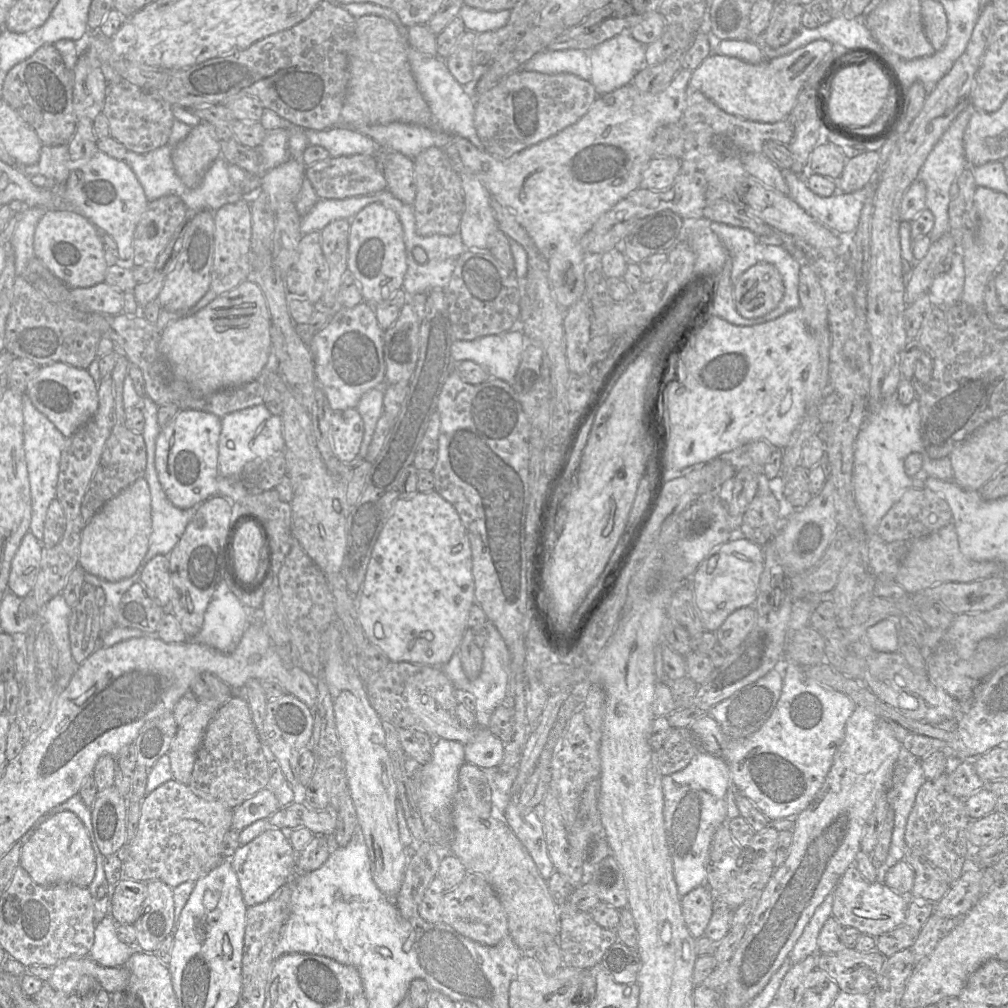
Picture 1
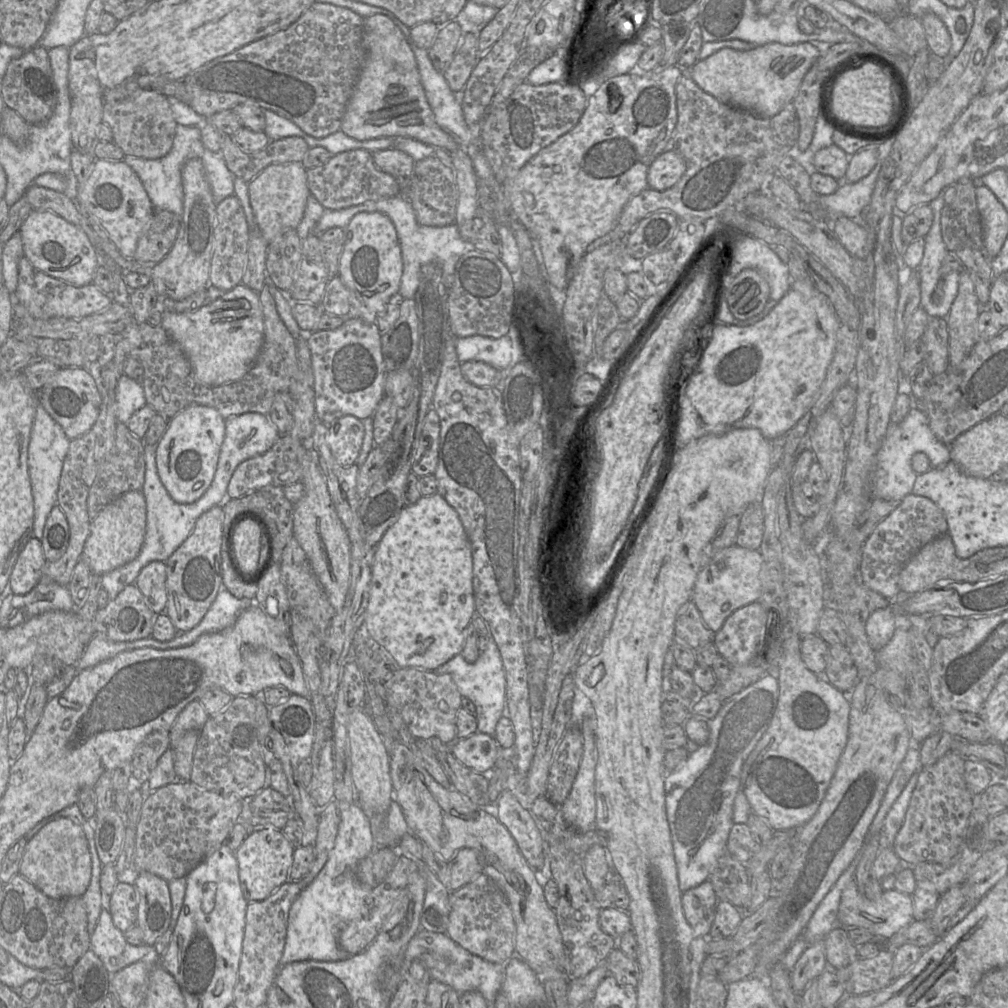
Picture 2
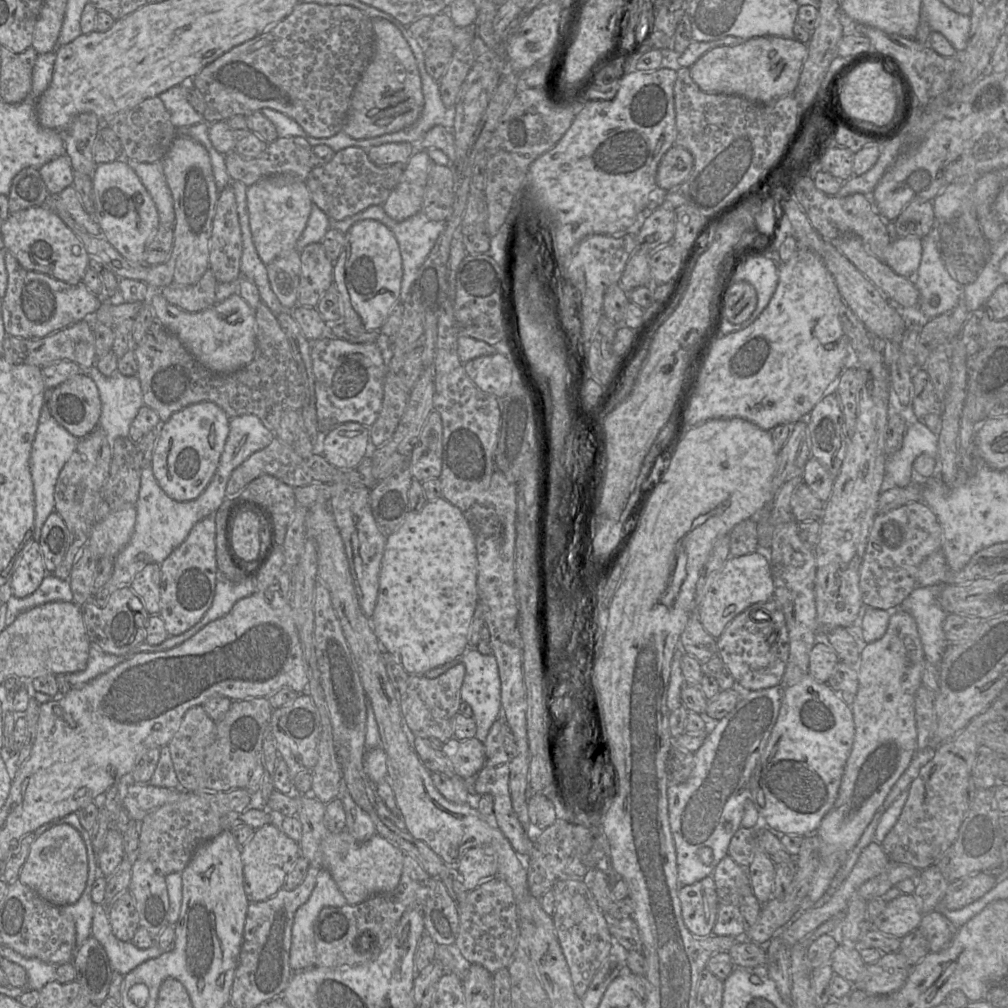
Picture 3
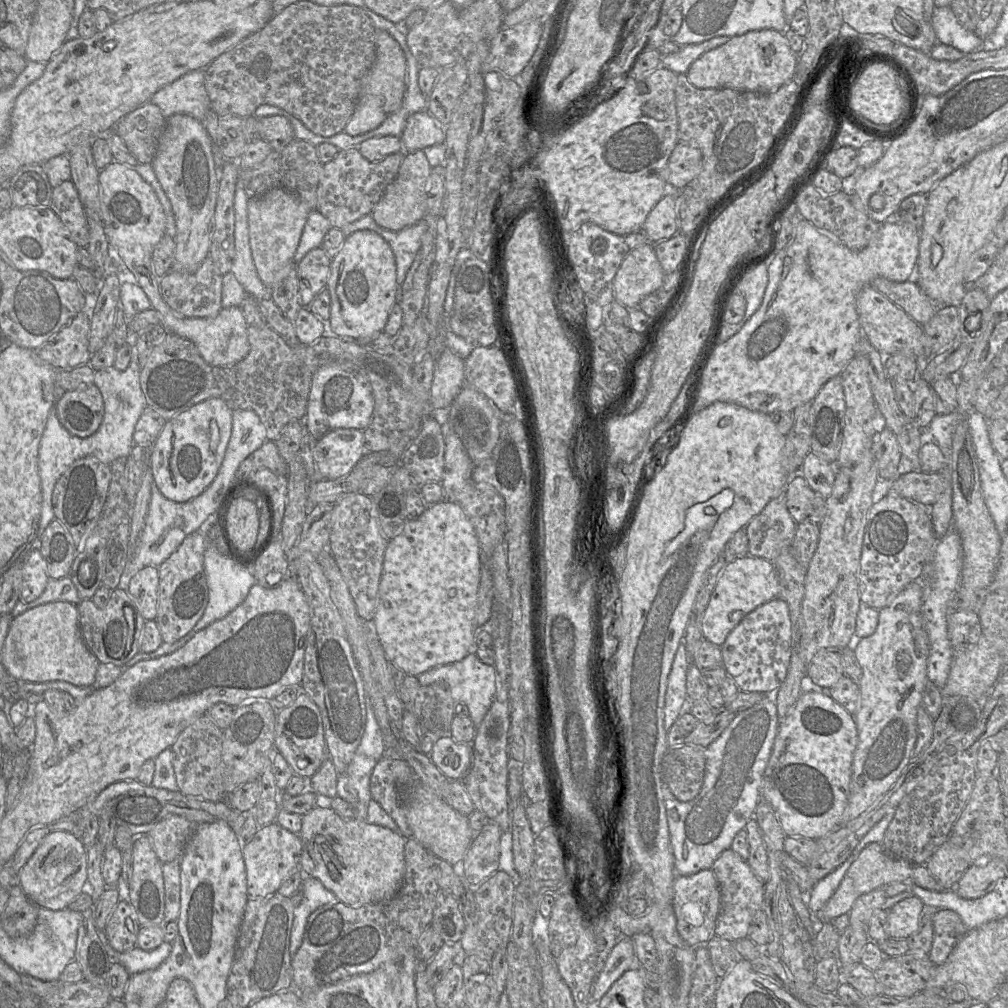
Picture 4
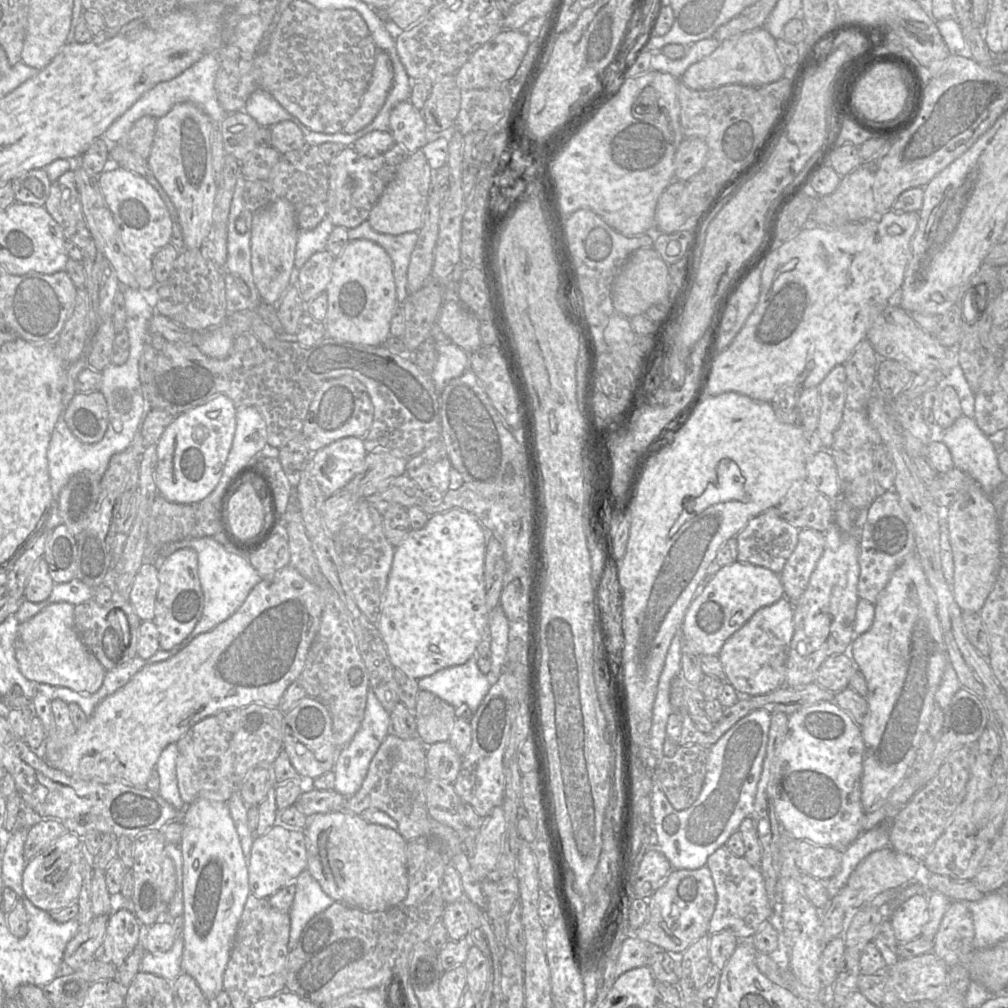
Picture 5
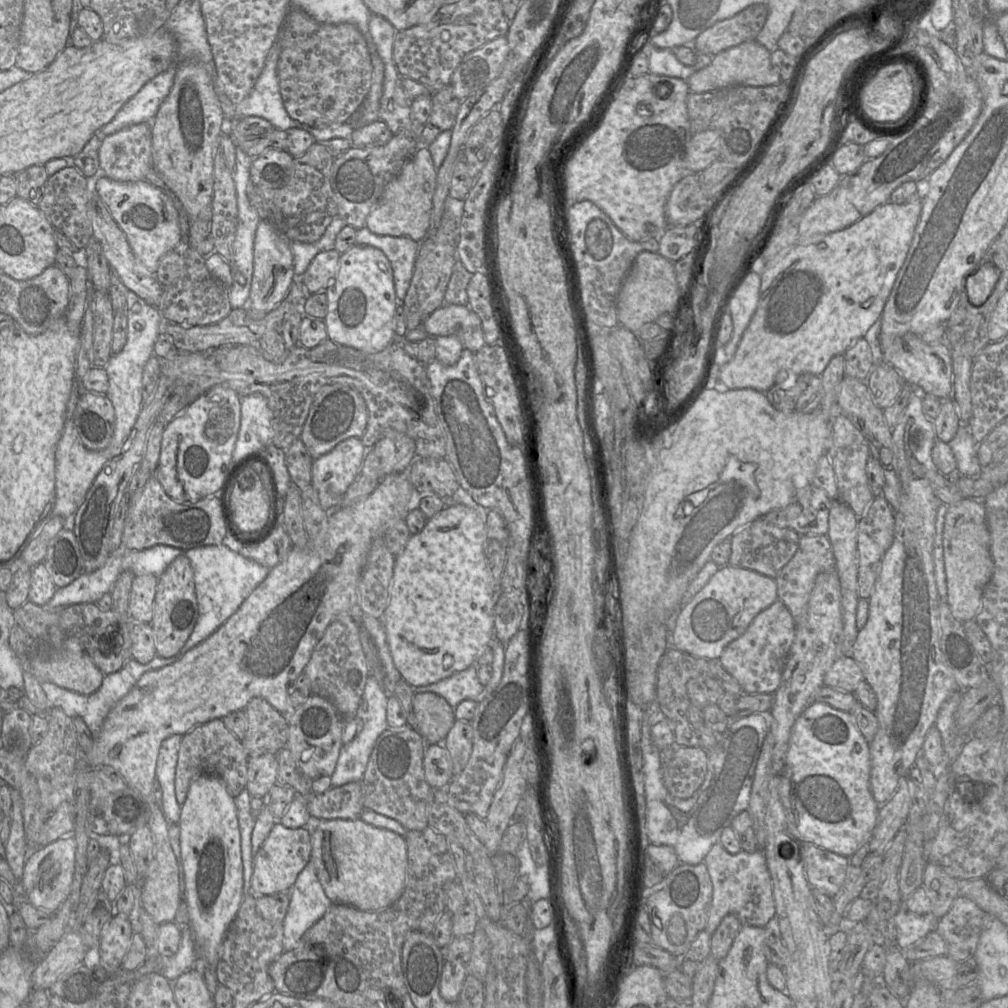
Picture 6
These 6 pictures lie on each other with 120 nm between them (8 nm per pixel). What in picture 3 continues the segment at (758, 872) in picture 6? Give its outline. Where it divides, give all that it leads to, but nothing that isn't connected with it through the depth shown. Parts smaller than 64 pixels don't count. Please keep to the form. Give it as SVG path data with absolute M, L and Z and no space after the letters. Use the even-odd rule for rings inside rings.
M728 854L717 864L712 877L716 885L718 897L717 919L712 934L729 936L735 939L746 939L746 922L739 909L739 890L745 885L750 885L747 869L738 865Z

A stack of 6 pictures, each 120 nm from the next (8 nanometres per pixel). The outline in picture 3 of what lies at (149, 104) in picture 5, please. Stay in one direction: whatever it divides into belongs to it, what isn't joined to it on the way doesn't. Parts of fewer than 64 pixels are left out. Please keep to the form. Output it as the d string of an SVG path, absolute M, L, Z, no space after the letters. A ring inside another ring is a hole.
M183 85L171 87L159 95L165 108L171 115L171 121L176 128L193 126L205 122L187 99L187 88Z

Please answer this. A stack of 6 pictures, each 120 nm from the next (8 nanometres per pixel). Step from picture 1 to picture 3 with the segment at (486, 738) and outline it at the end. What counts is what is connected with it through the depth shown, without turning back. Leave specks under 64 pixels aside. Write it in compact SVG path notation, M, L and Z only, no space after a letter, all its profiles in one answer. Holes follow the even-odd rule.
M476 737L458 740L451 738L442 744L441 751L453 765L455 775L471 781L485 763L484 744Z

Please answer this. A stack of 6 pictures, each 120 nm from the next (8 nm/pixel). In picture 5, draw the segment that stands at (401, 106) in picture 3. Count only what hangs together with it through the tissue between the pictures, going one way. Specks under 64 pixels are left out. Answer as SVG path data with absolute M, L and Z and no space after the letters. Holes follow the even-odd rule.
M377 49L371 80L359 107L344 125L345 133L353 134L370 124L382 108L393 80L393 67L389 55Z

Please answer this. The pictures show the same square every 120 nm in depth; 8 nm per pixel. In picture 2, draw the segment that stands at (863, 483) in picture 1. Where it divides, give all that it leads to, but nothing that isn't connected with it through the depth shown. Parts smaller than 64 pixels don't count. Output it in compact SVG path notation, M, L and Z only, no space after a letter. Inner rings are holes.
M911 408L901 423L890 422L888 426L876 455L870 485L871 497L900 502L905 496L912 493L917 474L911 467L911 459L917 452L923 452L928 456L931 468L941 467L951 461L950 446L935 437L929 427L928 416L916 408Z

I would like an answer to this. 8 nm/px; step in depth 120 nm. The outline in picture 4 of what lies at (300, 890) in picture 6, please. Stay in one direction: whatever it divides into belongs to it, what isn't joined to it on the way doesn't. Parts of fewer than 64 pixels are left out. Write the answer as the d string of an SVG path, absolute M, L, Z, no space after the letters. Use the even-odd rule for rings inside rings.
M304 875L304 880L301 885L301 892L302 892L301 903L294 910L294 920L293 920L291 940L290 940L291 961L292 961L292 957L297 953L297 951L299 950L302 944L304 931L305 931L309 916L315 910L317 910L318 908L326 904L336 904L337 902L340 902L338 898L331 891L327 890L318 879L315 879L313 877L305 877Z

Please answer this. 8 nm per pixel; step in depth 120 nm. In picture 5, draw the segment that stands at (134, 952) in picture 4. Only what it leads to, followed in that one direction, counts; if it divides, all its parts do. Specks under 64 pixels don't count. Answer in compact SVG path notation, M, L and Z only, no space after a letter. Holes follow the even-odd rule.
M176 937L172 948L165 953L145 952L139 966L139 972L150 973L173 982L182 973L183 948L183 938Z

